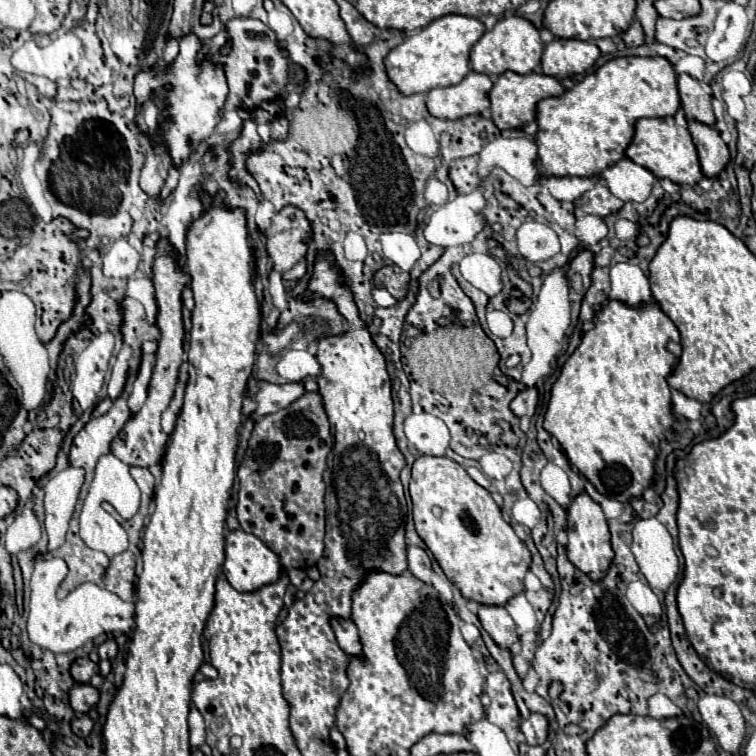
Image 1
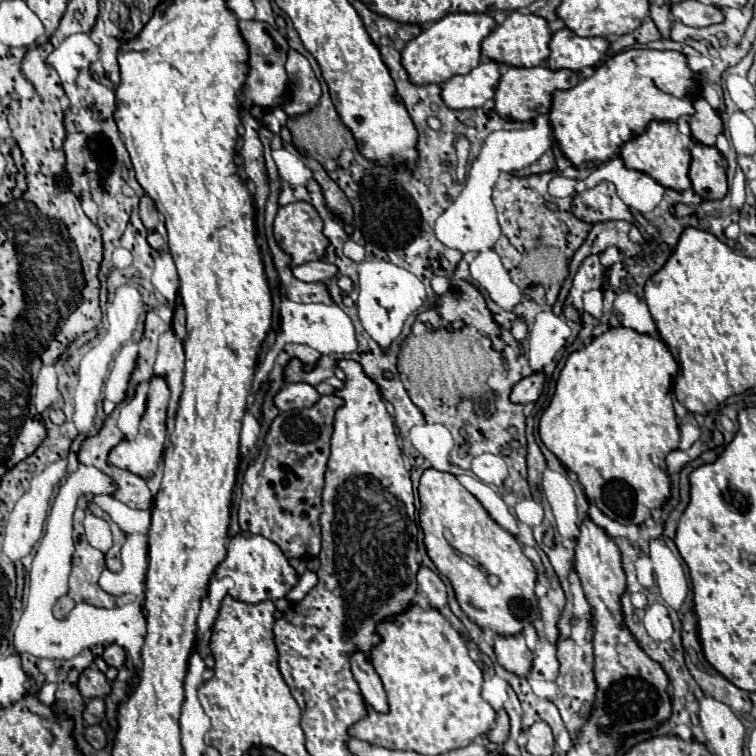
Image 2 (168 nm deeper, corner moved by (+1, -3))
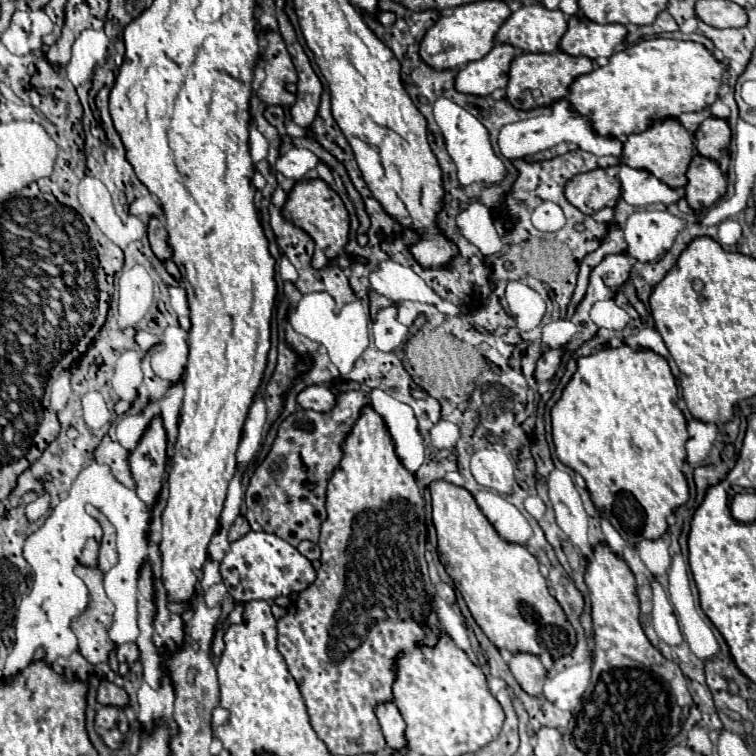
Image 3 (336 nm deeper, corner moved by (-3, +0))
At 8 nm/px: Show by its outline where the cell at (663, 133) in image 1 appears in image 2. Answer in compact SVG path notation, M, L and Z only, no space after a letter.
M652 121L646 131L634 139L630 139L626 145L622 145L622 161L628 169L636 169L642 171L646 175L650 175L652 179L656 179L660 185L670 187L674 191L684 191L690 189L690 145L692 145L692 137L684 135L678 131L674 121Z

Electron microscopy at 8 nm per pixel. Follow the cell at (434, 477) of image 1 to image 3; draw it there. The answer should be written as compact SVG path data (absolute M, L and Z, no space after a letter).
M438 480L430 484L430 494L440 562L446 566L476 624L490 642L510 654L528 652L540 656L548 652L552 660L568 656L576 646L576 630L566 620L558 600L548 592L548 584L538 570L538 560L526 546L504 542L468 490Z

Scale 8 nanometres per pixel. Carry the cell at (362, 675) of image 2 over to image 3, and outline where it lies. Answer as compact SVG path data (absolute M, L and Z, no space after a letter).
M386 702L386 704L378 706L376 716L378 716L380 728L382 728L382 734L384 734L386 742L388 742L388 746L394 748L394 750L406 748L406 736L404 736L406 722L402 720L396 704L394 702Z

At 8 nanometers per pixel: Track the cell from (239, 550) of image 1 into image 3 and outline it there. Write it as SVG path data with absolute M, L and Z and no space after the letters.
M248 532L240 540L230 544L224 560L220 562L220 574L224 586L234 600L274 600L292 592L306 590L316 580L316 570L308 558L304 558L294 546L268 532Z

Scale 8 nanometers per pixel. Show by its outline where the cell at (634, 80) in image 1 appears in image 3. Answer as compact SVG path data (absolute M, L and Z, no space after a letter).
M650 38L642 40L622 52L614 52L608 58L606 66L598 66L588 74L578 76L570 86L570 104L578 114L584 114L592 120L594 130L600 136L624 138L634 132L644 132L654 120L660 118L678 118L684 112L702 112L718 98L722 86L722 74L726 64L716 60L710 50L698 42L672 40L672 38Z

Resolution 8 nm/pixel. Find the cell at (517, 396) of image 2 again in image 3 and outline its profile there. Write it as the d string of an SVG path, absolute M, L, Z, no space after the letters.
M552 348L552 350L546 350L540 360L538 360L538 366L536 366L536 378L538 382L544 382L544 380L550 380L558 366L560 366L560 360L562 360L562 354L564 354L564 348Z

